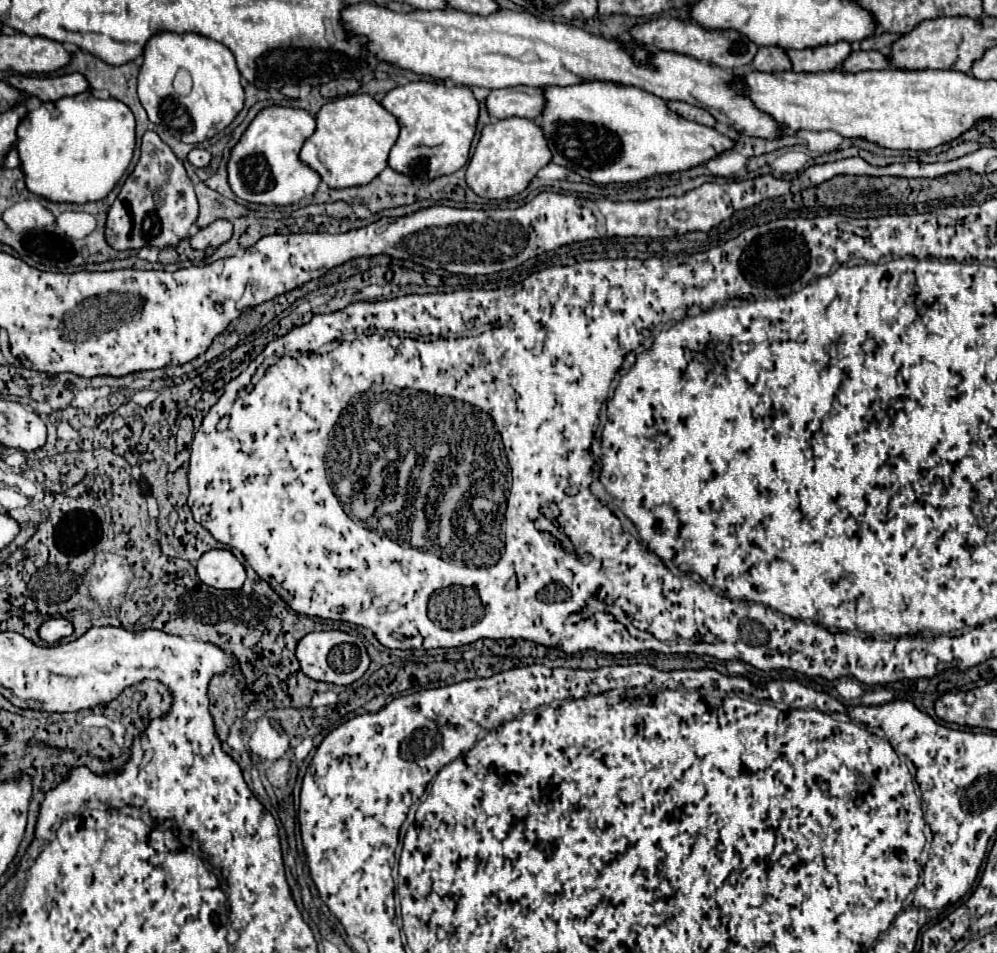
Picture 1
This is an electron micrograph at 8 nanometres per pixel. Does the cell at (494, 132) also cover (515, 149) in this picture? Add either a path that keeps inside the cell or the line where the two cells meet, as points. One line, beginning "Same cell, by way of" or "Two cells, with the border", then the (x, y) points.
Same cell, by way of (499, 147)

